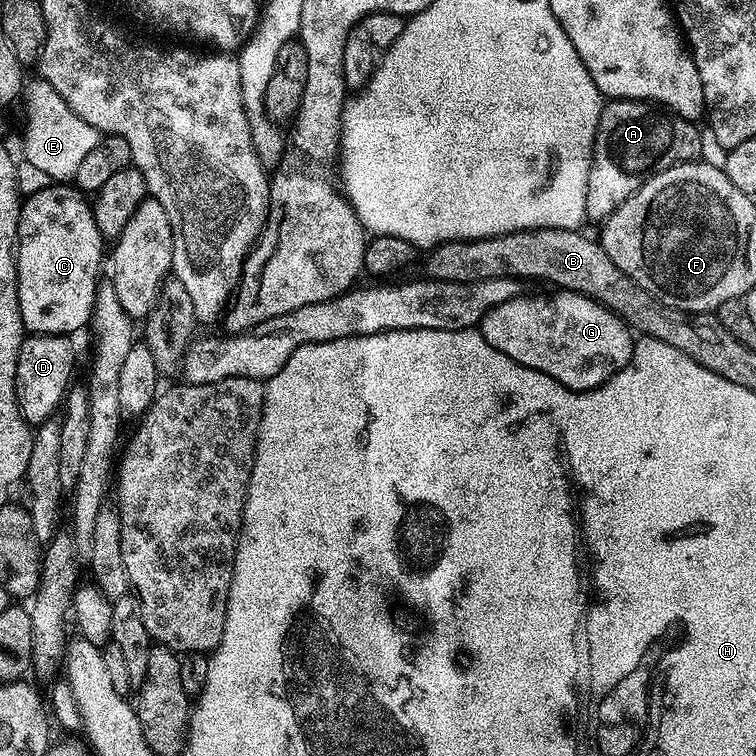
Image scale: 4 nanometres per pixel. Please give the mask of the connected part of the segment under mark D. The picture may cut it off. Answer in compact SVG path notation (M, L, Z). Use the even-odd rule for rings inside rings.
M45 332L25 335L18 350L16 367L16 401L25 422L39 426L53 415L52 412L65 401L66 393L73 383L72 371L76 368L76 348L67 335L55 336Z

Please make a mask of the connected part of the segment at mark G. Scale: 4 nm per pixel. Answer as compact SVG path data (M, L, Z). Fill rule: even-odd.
M553 291L553 296L527 296L521 294L494 306L482 317L478 330L494 350L502 350L514 362L530 366L542 374L550 374L562 386L575 392L589 392L591 388L606 383L615 372L622 370L630 362L634 343L633 329L620 316L609 311L603 304L577 292Z

